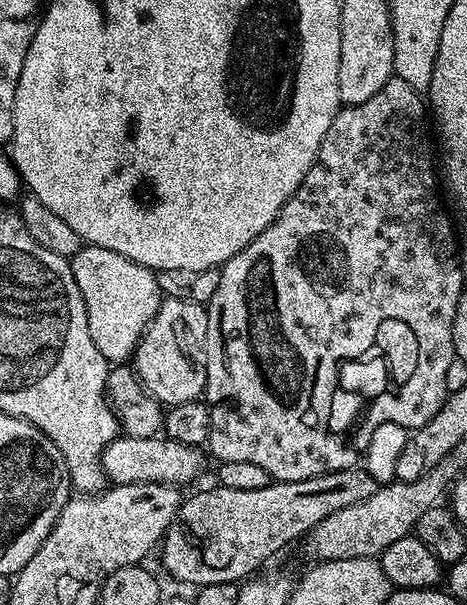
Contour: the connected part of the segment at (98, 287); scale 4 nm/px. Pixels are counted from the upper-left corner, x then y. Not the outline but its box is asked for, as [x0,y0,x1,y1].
[69,244,161,362]

